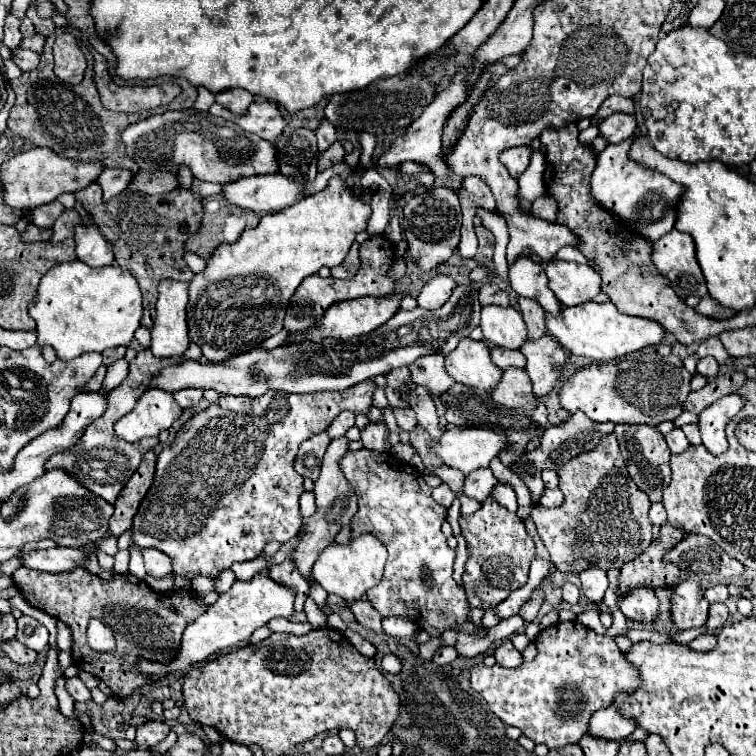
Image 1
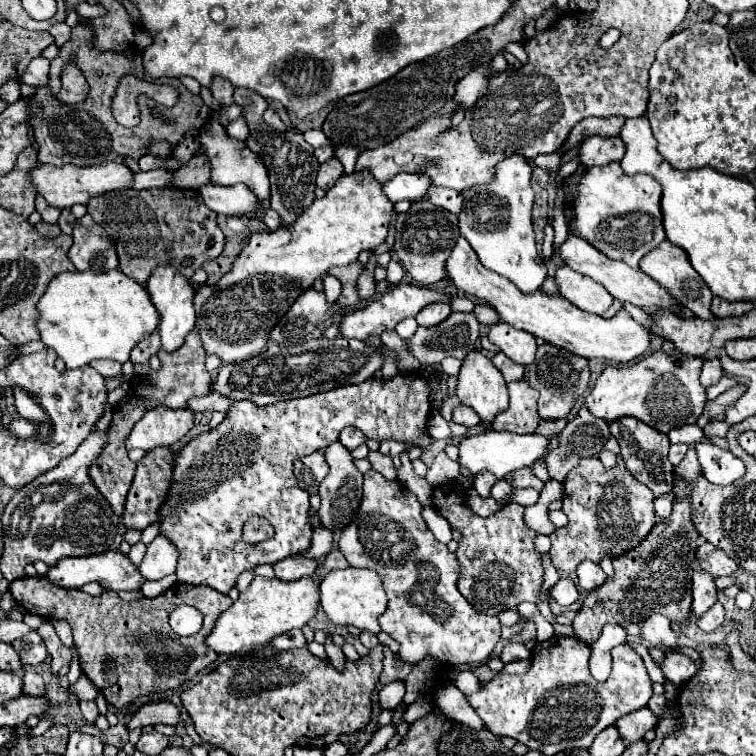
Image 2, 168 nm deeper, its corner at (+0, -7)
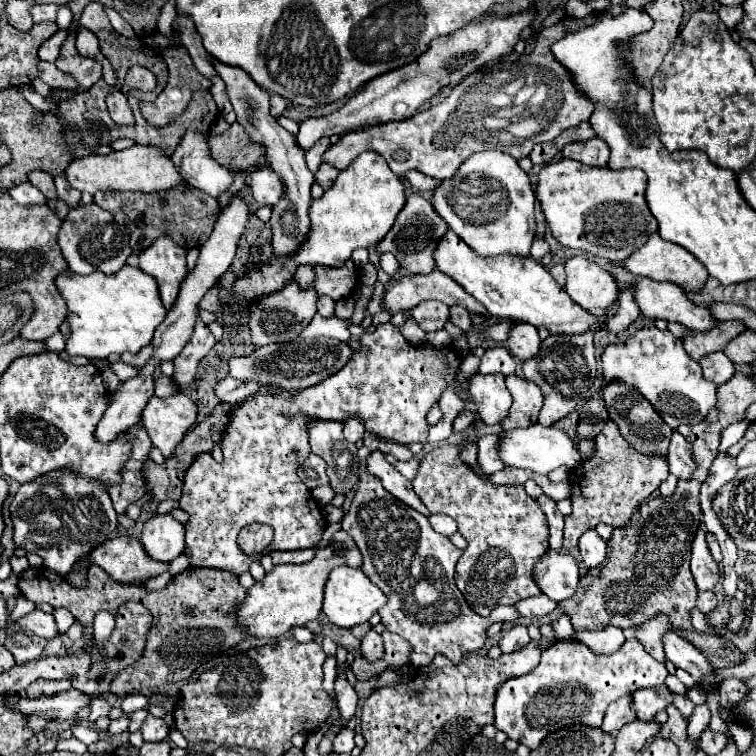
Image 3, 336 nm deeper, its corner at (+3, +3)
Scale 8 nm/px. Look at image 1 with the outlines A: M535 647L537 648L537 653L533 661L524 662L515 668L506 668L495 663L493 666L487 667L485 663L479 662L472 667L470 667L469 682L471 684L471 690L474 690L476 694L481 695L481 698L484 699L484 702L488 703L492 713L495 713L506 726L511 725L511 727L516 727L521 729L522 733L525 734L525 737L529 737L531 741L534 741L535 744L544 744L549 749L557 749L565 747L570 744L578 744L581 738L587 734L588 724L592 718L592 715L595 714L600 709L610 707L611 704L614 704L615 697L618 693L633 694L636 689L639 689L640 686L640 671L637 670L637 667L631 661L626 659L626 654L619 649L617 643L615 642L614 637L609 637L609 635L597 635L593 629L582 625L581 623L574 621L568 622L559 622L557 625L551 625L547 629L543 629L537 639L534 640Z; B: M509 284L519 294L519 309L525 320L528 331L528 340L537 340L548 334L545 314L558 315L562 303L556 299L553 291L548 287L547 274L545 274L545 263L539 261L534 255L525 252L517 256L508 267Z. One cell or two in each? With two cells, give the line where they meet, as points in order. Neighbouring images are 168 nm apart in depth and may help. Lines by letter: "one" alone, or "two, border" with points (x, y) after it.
A: one
B: two, border (520, 296), (535, 299), (546, 313)

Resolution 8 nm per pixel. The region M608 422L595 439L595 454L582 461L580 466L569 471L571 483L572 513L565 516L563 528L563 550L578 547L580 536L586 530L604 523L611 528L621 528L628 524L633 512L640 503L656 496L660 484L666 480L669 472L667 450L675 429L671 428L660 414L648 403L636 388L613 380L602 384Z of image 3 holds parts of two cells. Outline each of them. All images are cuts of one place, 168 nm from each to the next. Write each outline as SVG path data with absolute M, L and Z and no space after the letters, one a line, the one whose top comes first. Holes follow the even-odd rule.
M618 380L602 384L601 387L604 387L604 393L601 392L601 395L609 414L609 420L616 421L620 433L626 441L638 452L667 455L670 439L672 439L675 429L661 419L660 414L656 412L652 404L648 403L647 398L636 388Z
M609 420L595 439L595 454L582 461L580 466L569 471L571 483L572 513L565 516L563 528L563 550L569 551L578 547L580 536L586 530L604 523L611 528L621 528L628 524L633 512L640 503L656 496L660 484L671 475L667 455L643 453L634 449L621 435L616 421Z

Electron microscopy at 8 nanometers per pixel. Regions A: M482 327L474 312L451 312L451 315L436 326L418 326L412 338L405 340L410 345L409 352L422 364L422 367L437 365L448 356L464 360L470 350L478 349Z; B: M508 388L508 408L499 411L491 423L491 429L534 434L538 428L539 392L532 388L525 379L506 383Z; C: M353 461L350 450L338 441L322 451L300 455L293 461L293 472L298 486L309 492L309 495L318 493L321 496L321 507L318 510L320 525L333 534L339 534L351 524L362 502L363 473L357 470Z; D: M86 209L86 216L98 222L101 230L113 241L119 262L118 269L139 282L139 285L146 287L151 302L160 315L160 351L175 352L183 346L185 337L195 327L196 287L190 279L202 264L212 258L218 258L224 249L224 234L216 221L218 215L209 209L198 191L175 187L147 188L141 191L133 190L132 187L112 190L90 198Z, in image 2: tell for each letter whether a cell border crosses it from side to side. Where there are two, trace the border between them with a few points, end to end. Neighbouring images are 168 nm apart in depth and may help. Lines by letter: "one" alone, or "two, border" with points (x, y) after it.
A: one
B: one
C: two, border (322, 450), (324, 460), (329, 469), (318, 484), (318, 492)
D: two, border (189, 280), (169, 264), (165, 264), (158, 266), (150, 274), (146, 279), (146, 286)

